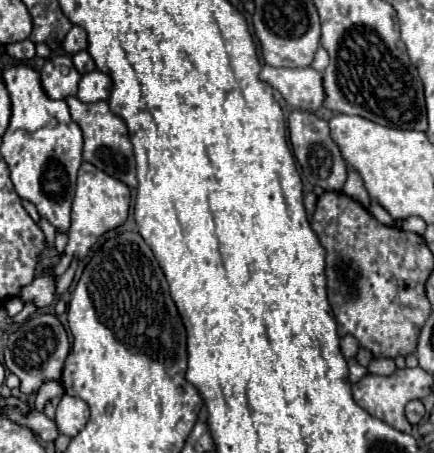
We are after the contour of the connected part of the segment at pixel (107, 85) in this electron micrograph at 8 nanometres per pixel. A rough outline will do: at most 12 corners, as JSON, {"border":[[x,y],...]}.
{"border":[[102,71],[86,73],[78,99],[96,103],[110,97],[112,79]]}

